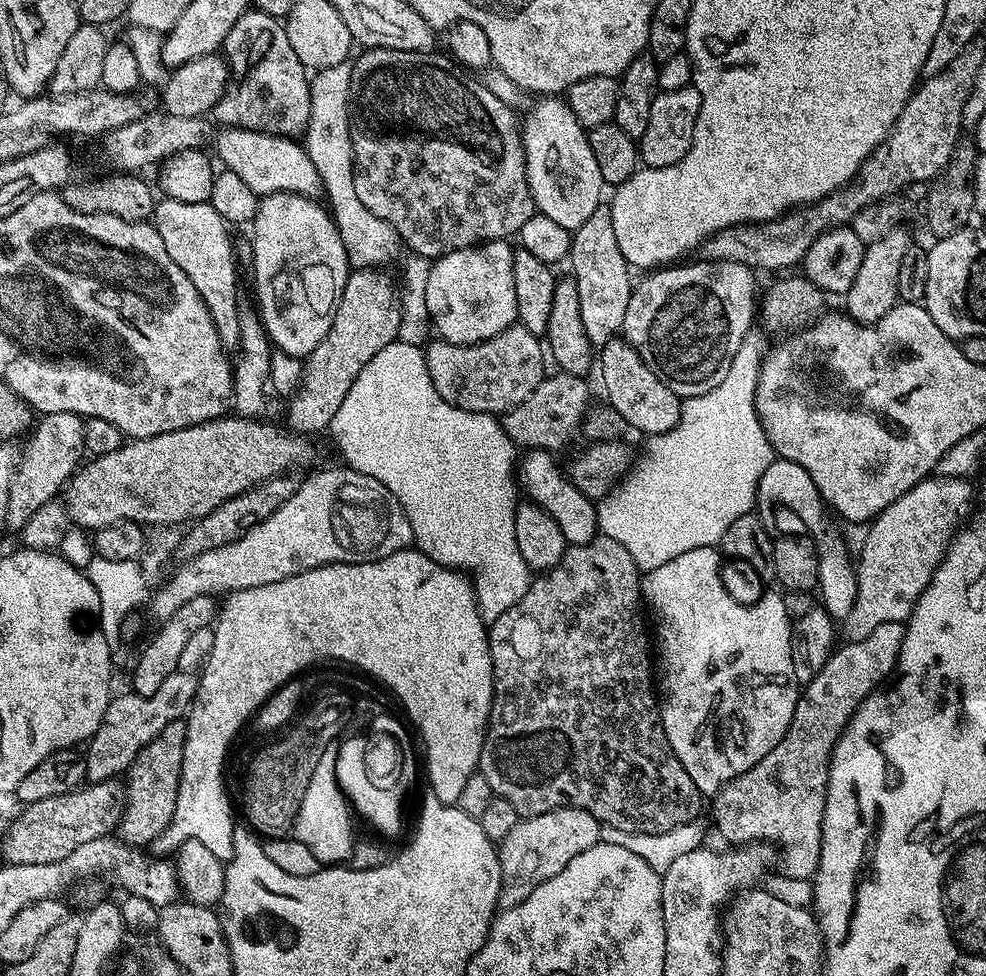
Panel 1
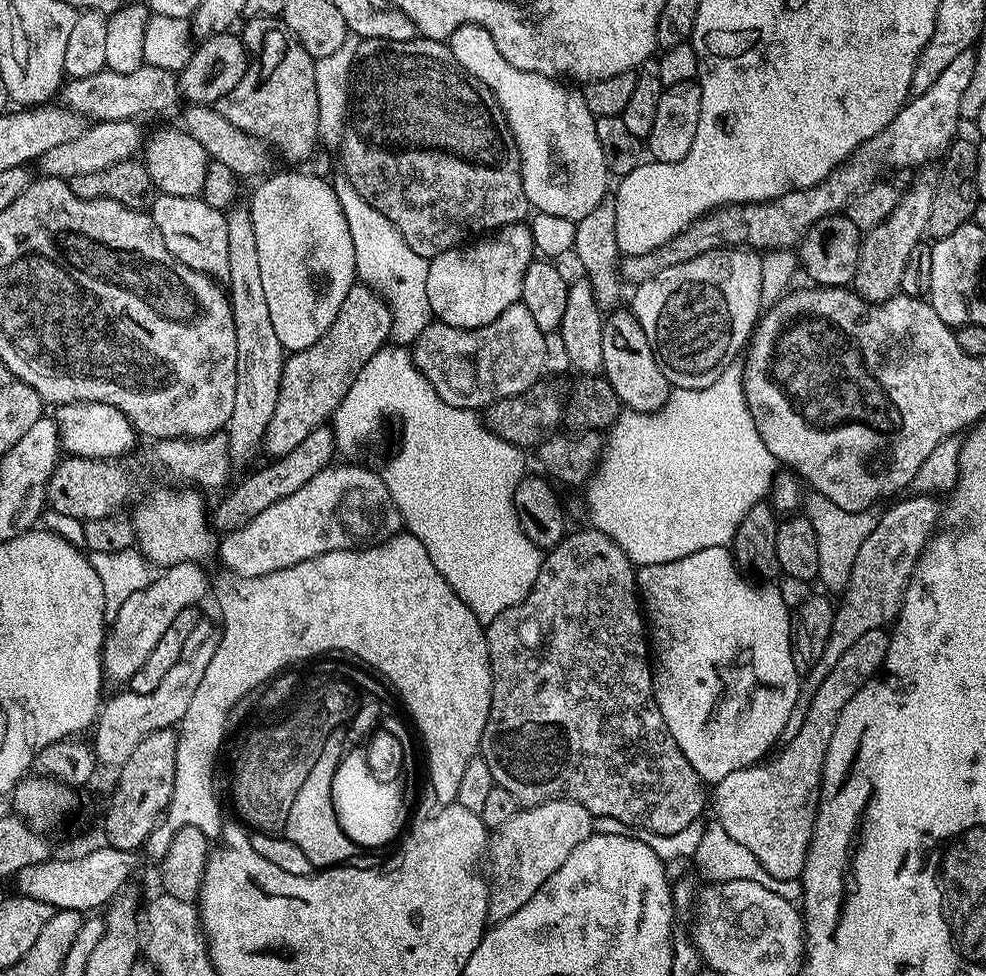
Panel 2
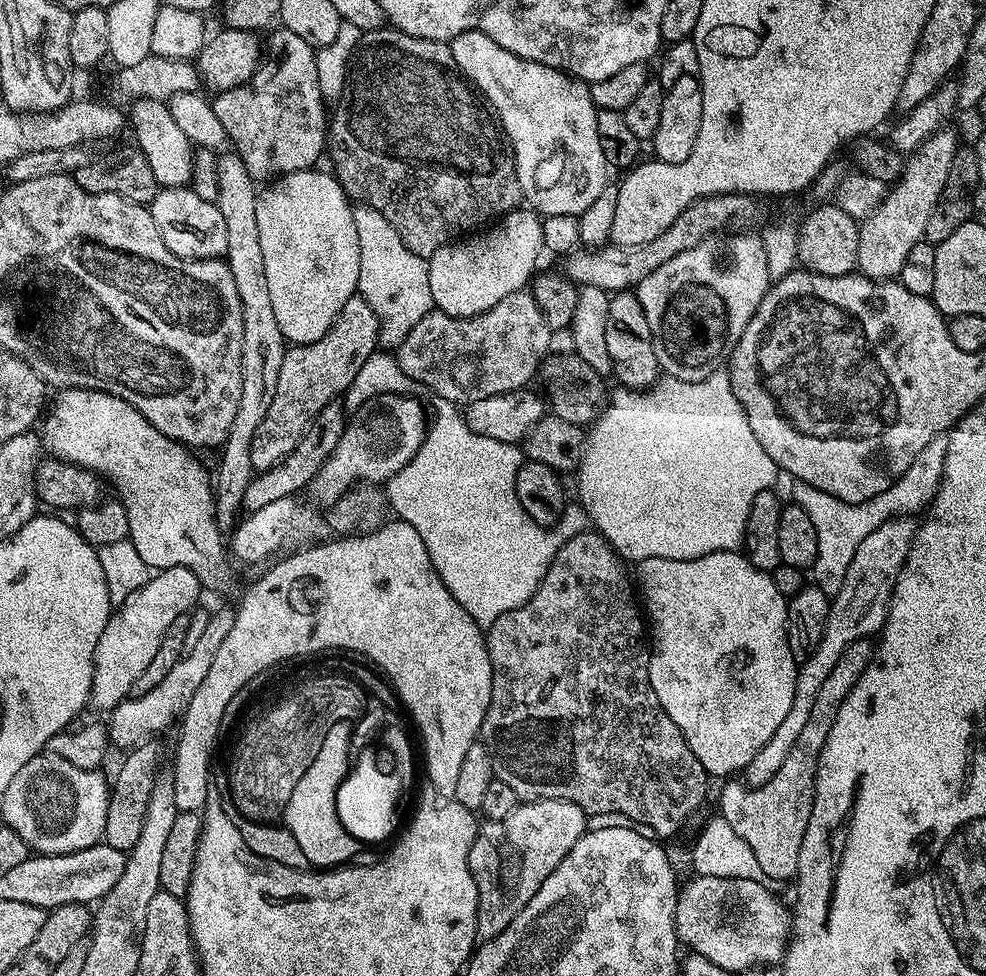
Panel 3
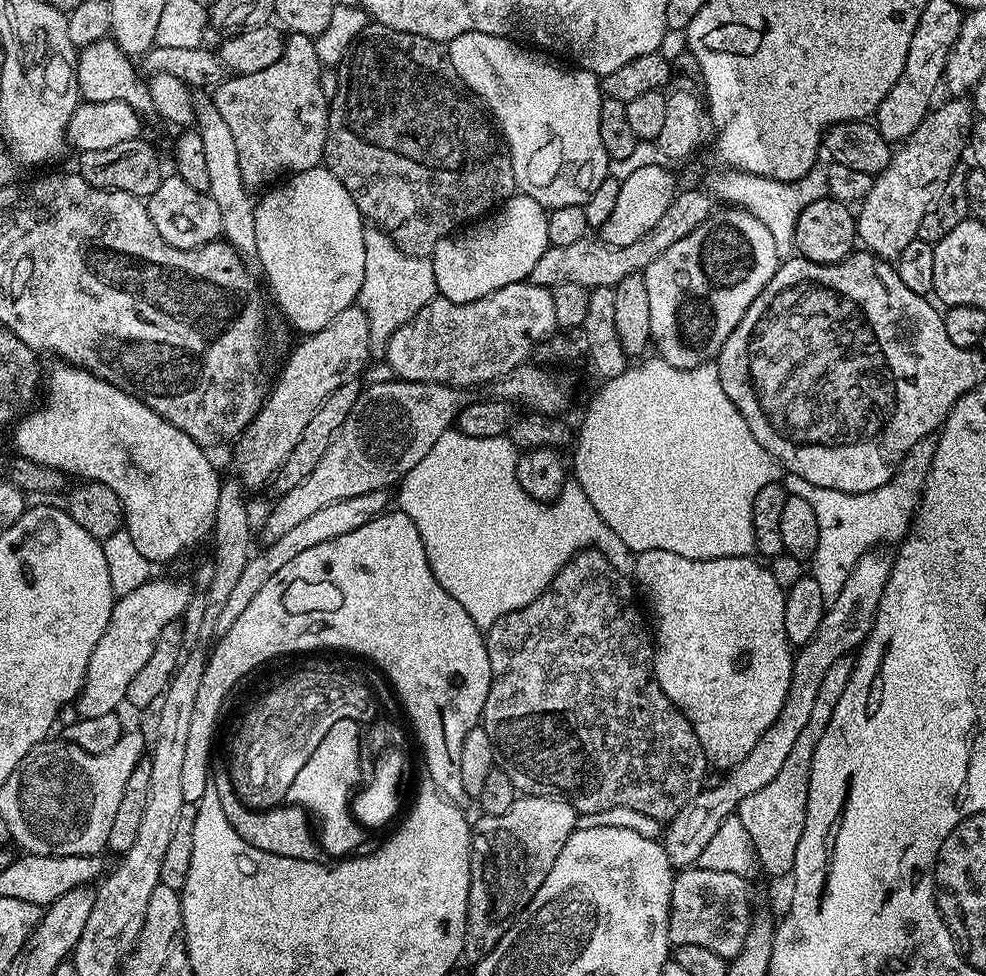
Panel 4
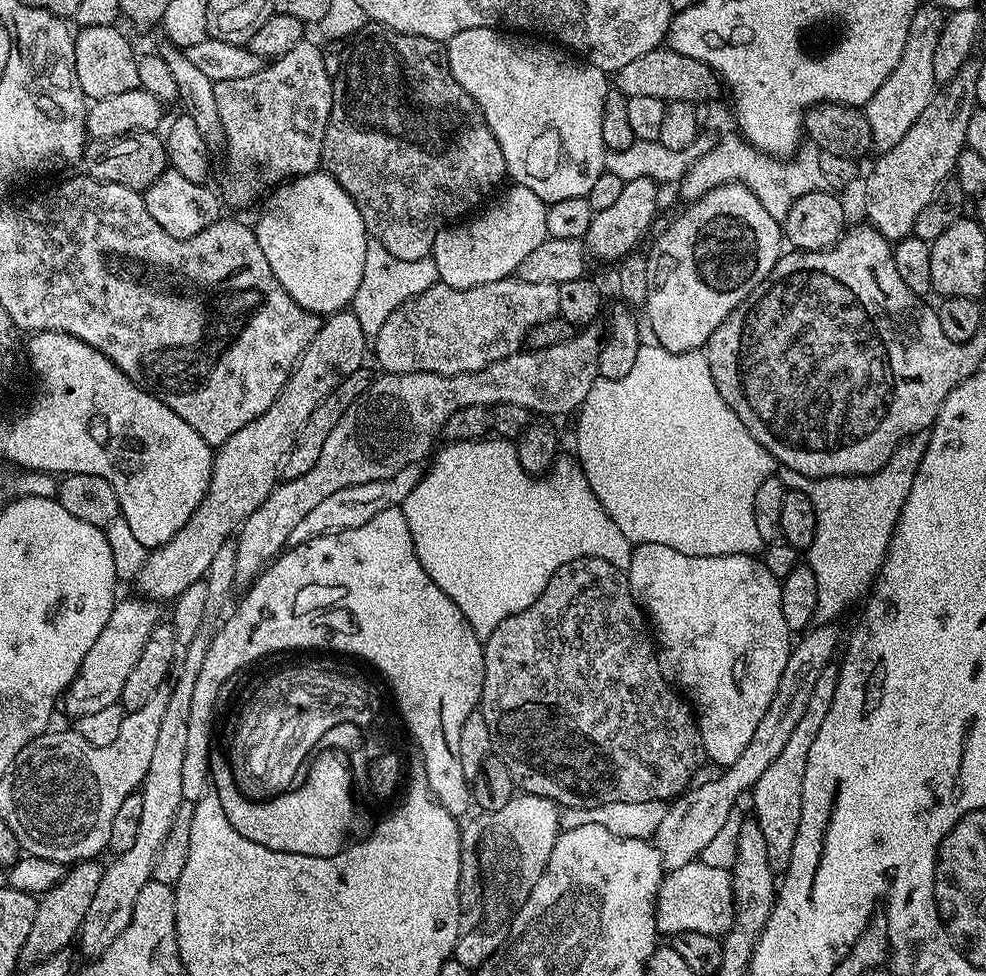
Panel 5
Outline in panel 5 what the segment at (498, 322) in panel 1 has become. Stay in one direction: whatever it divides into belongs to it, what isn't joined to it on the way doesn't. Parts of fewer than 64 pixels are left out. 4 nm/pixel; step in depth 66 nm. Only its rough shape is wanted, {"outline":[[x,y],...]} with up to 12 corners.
{"outline":[[512,188],[434,238],[439,283],[509,279],[548,239]]}

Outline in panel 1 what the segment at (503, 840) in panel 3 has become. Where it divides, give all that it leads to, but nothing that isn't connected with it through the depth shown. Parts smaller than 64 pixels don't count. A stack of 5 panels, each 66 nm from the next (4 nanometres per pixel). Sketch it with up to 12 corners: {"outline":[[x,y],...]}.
{"outline":[[581,808],[521,819],[498,844],[499,907],[601,843]]}

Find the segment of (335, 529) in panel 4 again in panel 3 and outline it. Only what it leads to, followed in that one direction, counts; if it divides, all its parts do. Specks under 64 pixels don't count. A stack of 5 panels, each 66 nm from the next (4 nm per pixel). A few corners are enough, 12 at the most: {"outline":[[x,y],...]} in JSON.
{"outline":[[236,617],[205,633],[154,690],[112,709],[109,741],[130,750],[183,713]]}

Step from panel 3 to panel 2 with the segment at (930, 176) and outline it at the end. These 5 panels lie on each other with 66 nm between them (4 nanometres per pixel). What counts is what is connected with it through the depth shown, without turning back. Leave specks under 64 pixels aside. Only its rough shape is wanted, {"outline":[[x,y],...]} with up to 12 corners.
{"outline":[[920,180],[861,239],[856,295],[900,292],[925,239],[935,183]]}

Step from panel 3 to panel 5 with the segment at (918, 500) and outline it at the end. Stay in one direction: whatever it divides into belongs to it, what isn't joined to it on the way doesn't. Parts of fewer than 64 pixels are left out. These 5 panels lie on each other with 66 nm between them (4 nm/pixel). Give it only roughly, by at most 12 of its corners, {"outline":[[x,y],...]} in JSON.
{"outline":[[929,442],[869,476],[779,469],[814,502],[817,621],[871,589]]}

